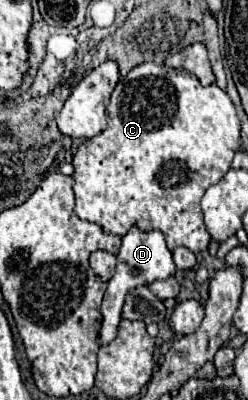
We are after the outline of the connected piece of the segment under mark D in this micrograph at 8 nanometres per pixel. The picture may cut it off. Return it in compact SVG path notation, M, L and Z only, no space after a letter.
M132 226L124 236L122 236L122 246L118 250L118 266L116 266L116 274L112 276L112 280L106 286L106 294L102 300L102 328L100 328L100 344L108 344L114 336L116 336L116 328L122 320L122 306L124 306L124 296L134 290L136 286L144 286L150 284L154 280L166 280L168 276L172 276L176 272L174 260L172 260L172 252L166 246L166 240L162 236L162 232L152 230L152 232L144 232L136 226Z

